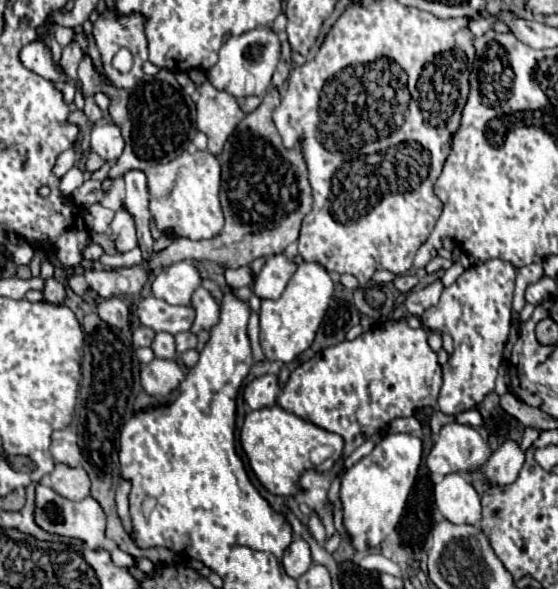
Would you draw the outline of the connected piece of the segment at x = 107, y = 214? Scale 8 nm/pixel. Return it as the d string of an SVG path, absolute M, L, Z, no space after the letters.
M100 203L91 205L84 210L84 220L88 229L95 233L104 233L115 216L115 212Z

